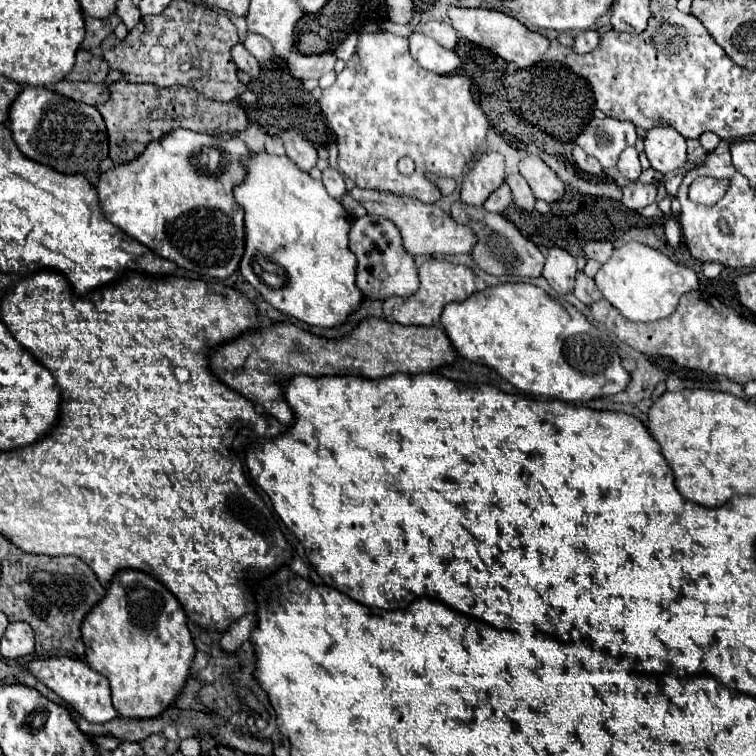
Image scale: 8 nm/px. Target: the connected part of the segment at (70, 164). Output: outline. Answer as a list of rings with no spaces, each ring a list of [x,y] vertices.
[[[24,86],[8,116],[12,138],[26,158],[62,174],[82,174],[96,184],[96,168],[108,156],[108,136],[104,120],[94,106],[64,98],[50,88]]]

